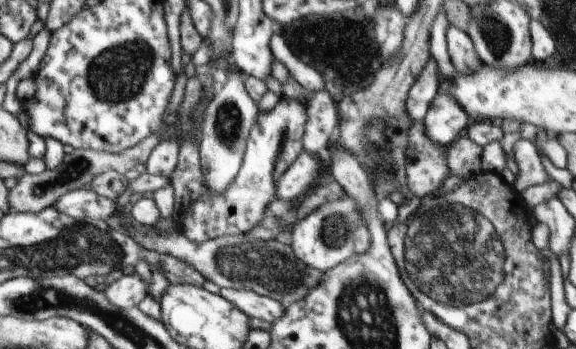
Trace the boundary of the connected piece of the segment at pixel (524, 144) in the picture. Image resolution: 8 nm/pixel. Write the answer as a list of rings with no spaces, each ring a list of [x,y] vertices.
[[[519,138],[514,145],[515,160],[518,164],[518,176],[513,186],[520,192],[532,185],[543,184],[551,181],[541,164],[540,153],[536,145],[525,138]]]

